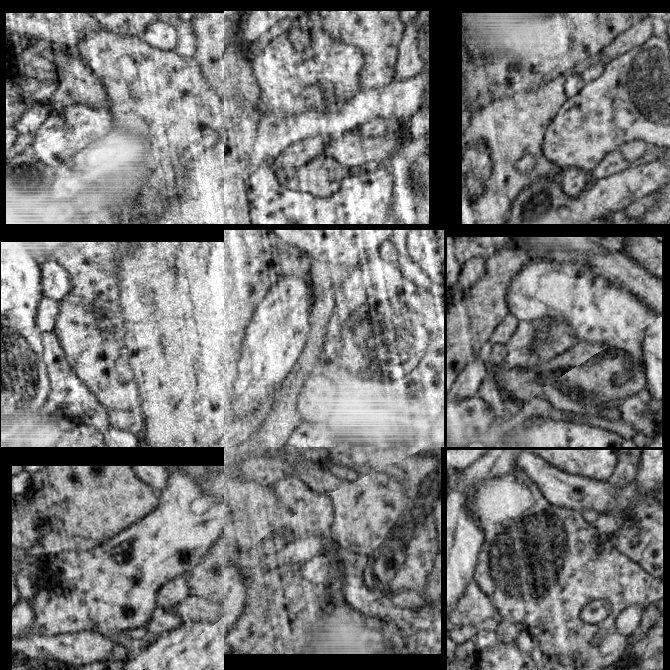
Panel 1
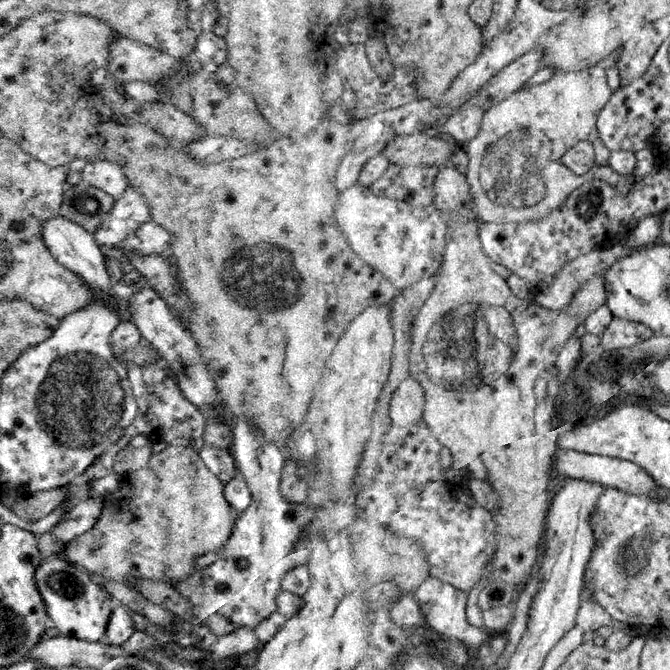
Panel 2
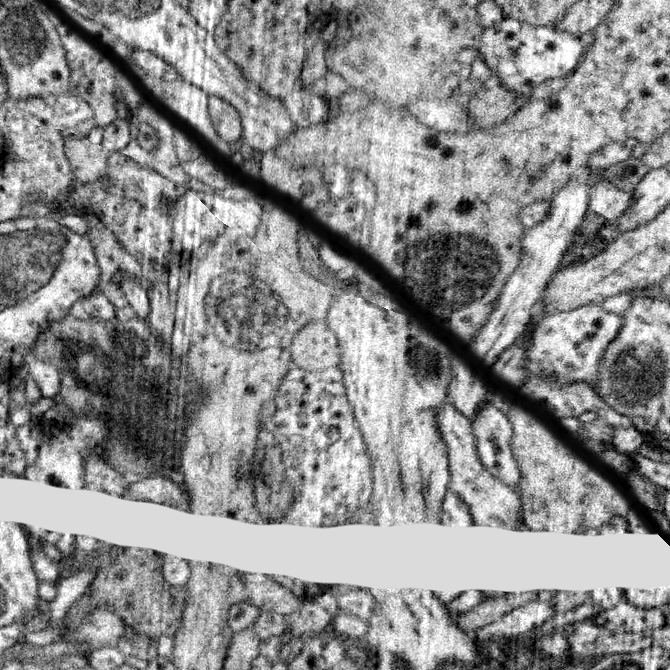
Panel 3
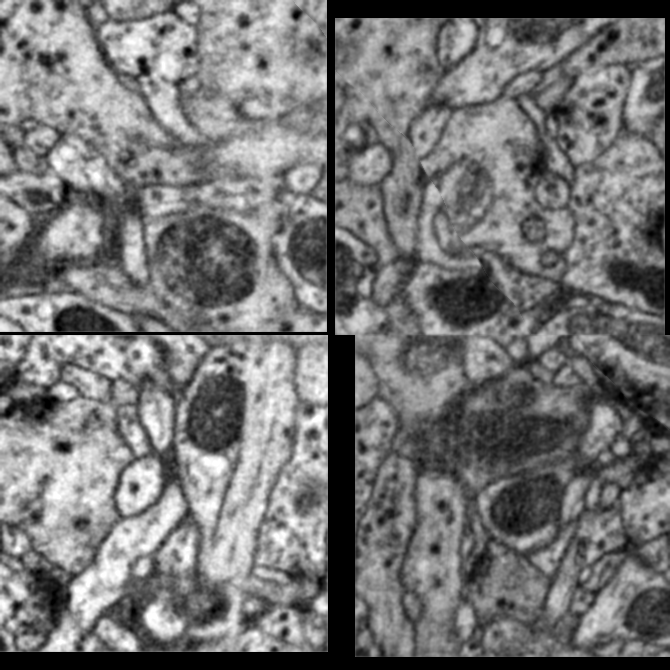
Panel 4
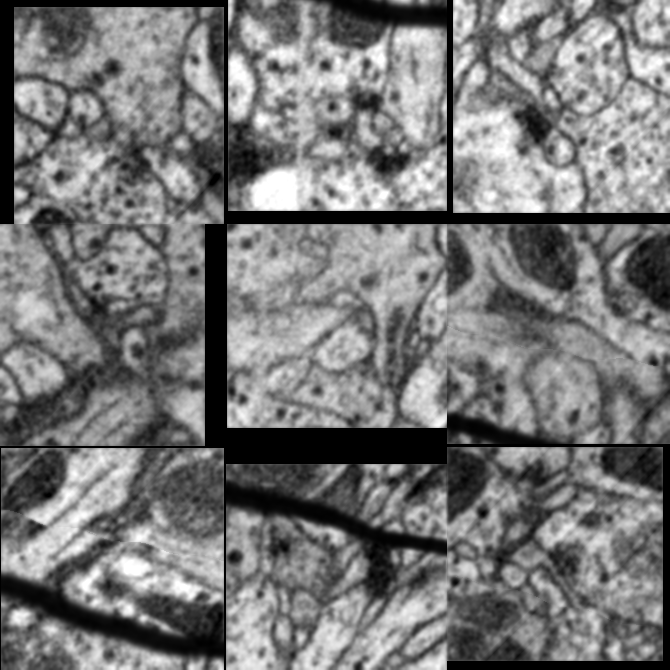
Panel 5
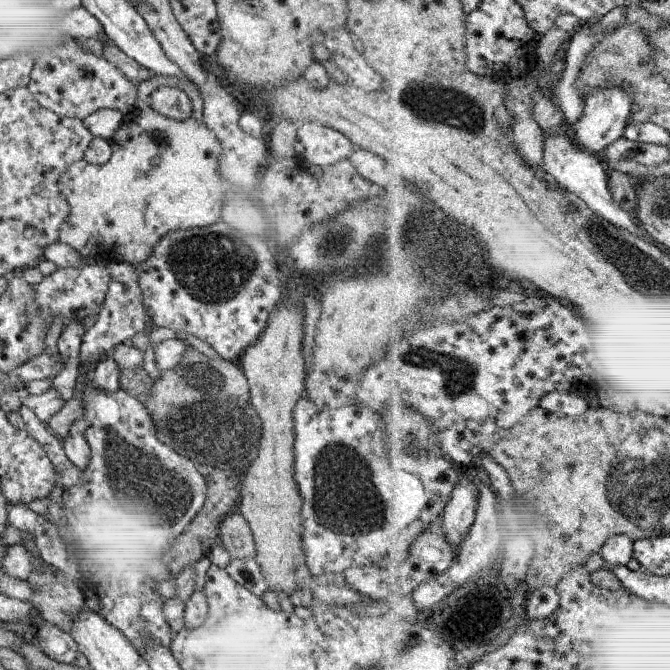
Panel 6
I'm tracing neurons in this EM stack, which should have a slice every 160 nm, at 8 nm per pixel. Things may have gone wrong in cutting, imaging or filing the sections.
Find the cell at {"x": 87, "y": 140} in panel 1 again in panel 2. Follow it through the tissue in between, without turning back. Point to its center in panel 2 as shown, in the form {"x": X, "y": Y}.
{"x": 102, "y": 175}

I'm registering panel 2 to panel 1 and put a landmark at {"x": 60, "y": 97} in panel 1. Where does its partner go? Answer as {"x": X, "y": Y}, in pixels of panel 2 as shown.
{"x": 122, "y": 124}

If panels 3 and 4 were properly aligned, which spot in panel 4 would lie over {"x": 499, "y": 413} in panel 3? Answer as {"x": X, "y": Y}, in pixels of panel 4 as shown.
{"x": 148, "y": 453}

